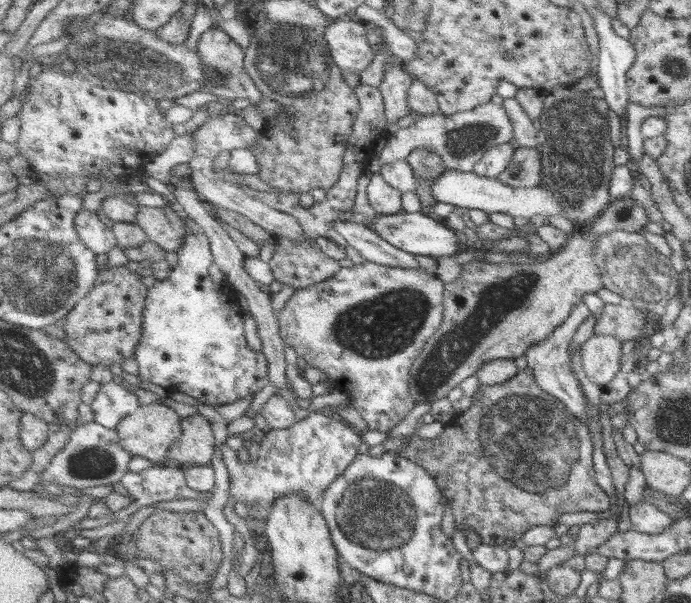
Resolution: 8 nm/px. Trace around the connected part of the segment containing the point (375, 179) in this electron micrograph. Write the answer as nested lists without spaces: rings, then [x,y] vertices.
[[[381,172],[372,176],[367,193],[369,202],[379,214],[395,215],[405,212],[402,206],[403,193],[400,189],[394,188]]]

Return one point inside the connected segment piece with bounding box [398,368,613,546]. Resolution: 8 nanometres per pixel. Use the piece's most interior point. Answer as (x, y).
(545, 452)

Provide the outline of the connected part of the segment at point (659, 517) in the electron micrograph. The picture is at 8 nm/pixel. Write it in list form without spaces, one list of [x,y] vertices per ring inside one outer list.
[[[646,500],[630,504],[630,530],[643,534],[660,534],[674,523],[673,518]]]

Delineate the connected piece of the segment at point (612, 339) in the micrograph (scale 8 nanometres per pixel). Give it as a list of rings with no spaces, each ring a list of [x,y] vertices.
[[[595,333],[581,346],[584,371],[602,389],[612,384],[625,369],[620,365],[622,343],[615,334]]]

